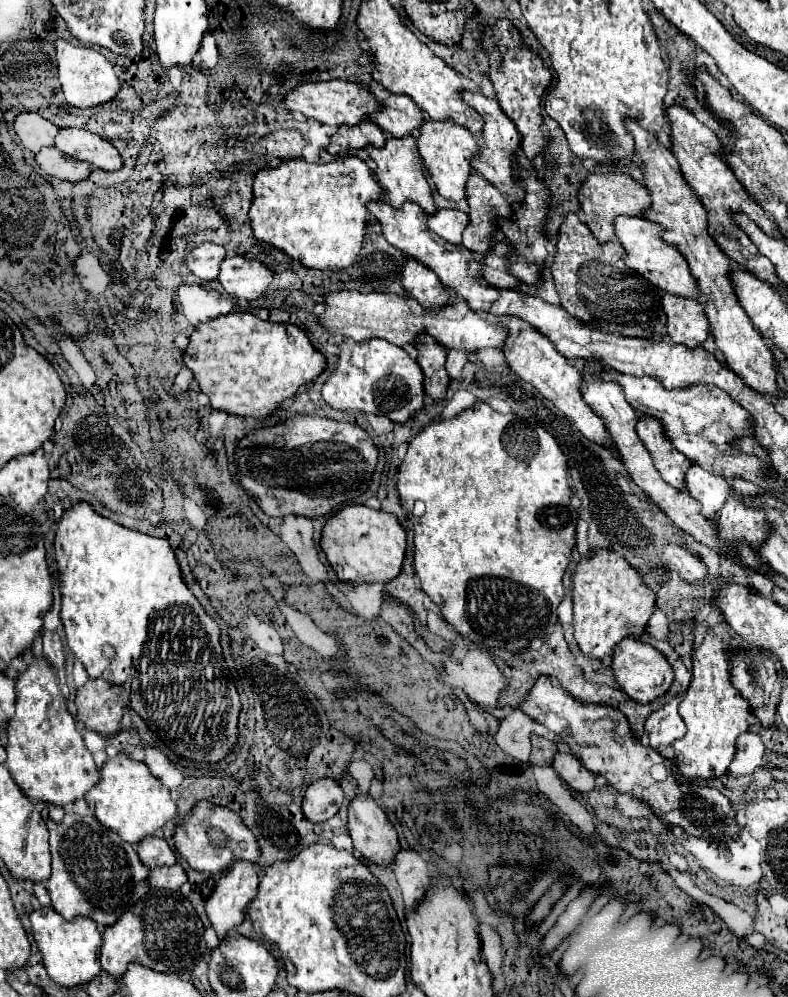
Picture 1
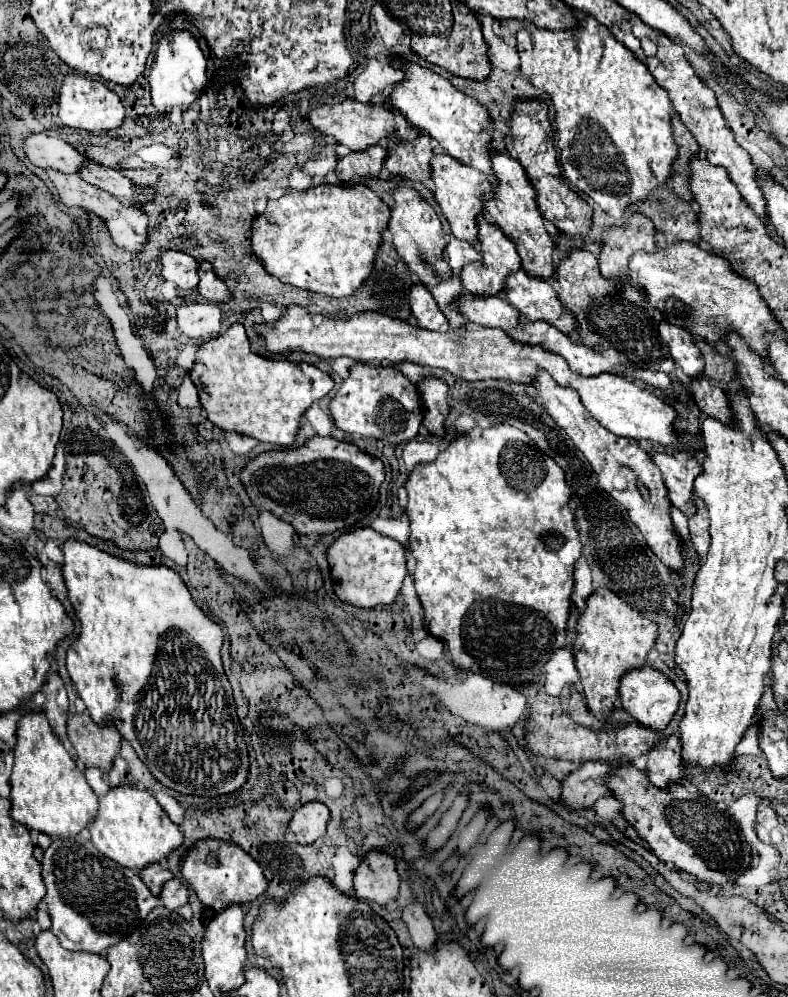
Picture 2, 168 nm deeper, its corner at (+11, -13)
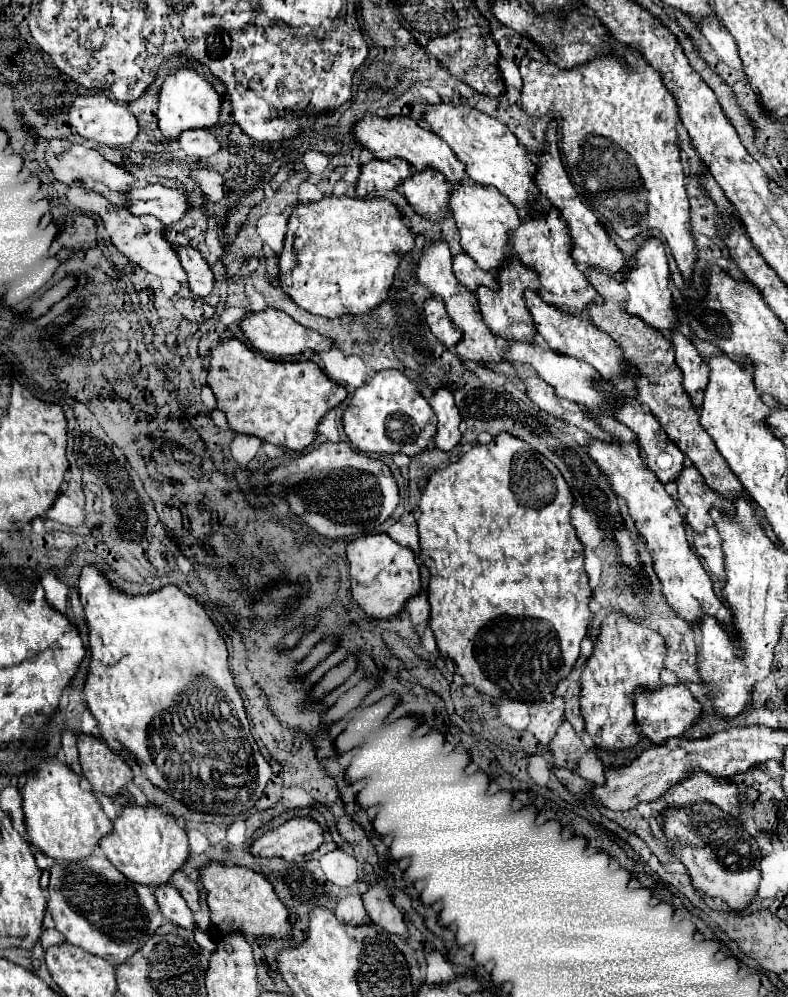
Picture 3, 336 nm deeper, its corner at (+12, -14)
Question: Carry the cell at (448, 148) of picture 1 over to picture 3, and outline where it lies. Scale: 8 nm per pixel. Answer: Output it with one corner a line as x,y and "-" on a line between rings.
463,179
463,183
457,183
451,189
449,207
459,229
463,251
471,255
475,263
485,271
497,271
497,267
503,265
503,261
509,257
509,253
505,251
507,231
515,229
521,223
513,203
505,195
501,195
495,187
479,185
469,179

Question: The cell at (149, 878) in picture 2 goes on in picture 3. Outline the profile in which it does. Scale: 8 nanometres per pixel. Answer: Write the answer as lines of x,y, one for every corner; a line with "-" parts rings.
165,883
165,885
155,887
155,897
157,897
157,903
159,903
161,913
169,921
173,921
179,927
189,929
189,931
195,927
193,913
189,911
185,899
179,895
179,891
173,887
173,883

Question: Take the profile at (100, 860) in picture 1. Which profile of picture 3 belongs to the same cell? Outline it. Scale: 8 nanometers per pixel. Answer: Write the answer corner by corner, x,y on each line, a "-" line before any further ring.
89,855
81,861
55,861
49,873
47,909
53,915
55,929
67,943
113,965
139,951
147,935
153,935
163,923
153,891
147,885
131,883
105,855

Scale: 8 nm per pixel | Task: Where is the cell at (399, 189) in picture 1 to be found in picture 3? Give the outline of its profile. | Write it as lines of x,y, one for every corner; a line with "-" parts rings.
435,241
431,247
425,249
425,253
421,253
421,257
415,263
415,279
419,283
423,283
437,299
441,299
445,303
449,319
453,321
455,327
461,329
463,337
457,343
457,351
463,359
471,359
471,361
481,363
481,365
487,361
499,361
501,359
501,351
497,351
495,337
481,317
479,303
477,303
475,295
471,291
467,291
467,287
463,287
451,271
451,253
449,253
449,247
445,241

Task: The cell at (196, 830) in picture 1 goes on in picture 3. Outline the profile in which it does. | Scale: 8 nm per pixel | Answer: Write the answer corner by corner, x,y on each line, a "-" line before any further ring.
209,863
201,869
201,883
207,891
207,907
211,911
211,921
223,933
241,931
243,935
273,935
273,937
287,937
289,935
289,921
287,909
277,899
271,883
243,865
225,865
225,863

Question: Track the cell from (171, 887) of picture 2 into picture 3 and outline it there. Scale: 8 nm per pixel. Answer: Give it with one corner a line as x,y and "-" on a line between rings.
177,871
173,875
173,885
183,895
183,899
187,901
187,907
195,913
199,909
199,889
195,887
195,883
191,883
181,871

